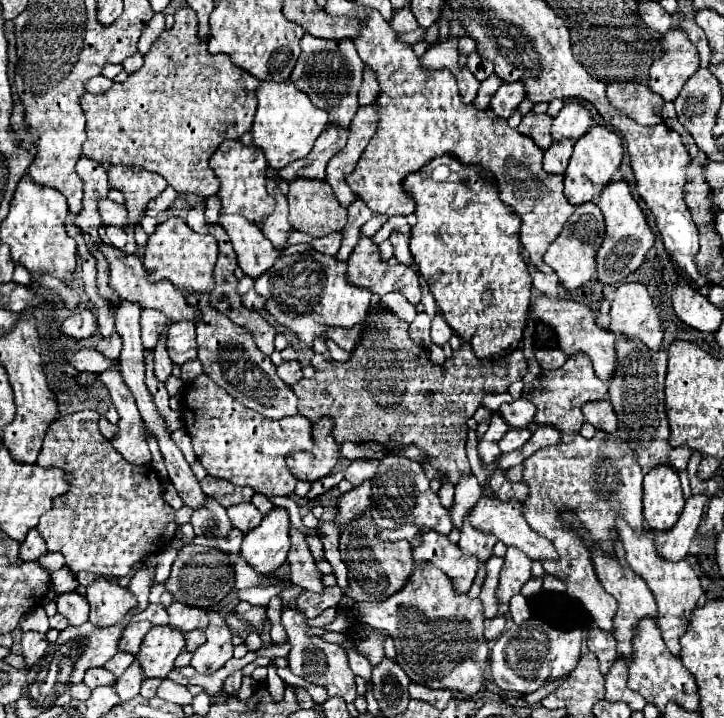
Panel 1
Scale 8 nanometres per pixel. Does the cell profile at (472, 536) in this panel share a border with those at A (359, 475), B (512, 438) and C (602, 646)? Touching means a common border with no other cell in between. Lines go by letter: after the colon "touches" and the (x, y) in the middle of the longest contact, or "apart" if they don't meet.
A: apart
B: apart
C: apart

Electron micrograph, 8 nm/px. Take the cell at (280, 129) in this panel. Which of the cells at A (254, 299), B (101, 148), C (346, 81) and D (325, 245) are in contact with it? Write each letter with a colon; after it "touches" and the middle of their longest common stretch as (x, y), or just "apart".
A: apart
B: touches (256, 106)
C: touches (310, 100)
D: apart

